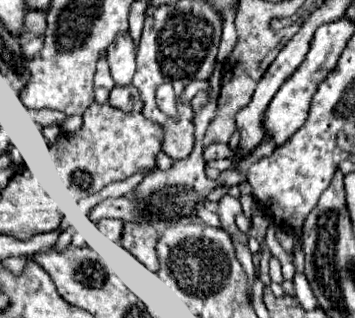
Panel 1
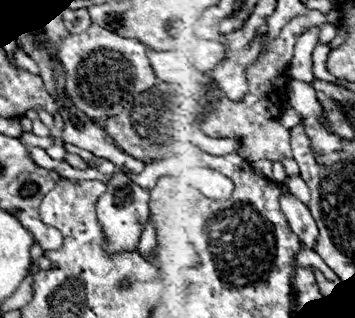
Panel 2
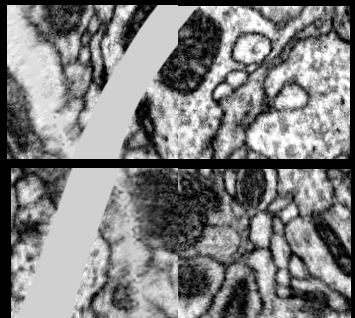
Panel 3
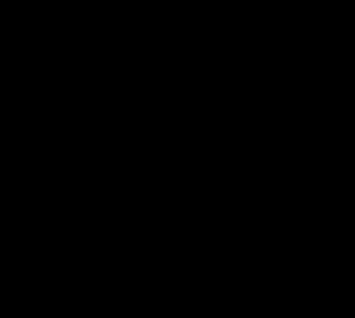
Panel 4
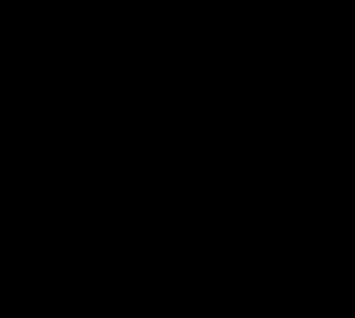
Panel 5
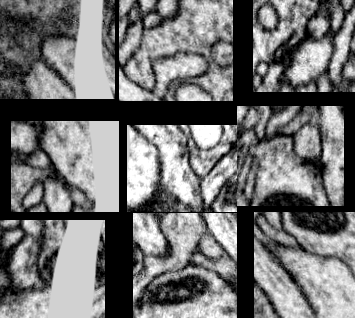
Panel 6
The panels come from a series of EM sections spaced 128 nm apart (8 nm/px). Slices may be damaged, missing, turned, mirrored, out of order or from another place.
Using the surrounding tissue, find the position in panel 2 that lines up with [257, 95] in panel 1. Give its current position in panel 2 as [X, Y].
[154, 248]

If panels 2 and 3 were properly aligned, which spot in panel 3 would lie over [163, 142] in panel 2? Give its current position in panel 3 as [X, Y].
[195, 202]

